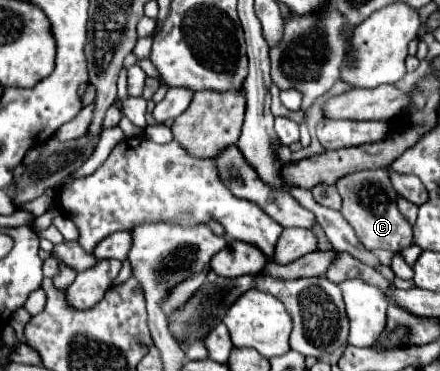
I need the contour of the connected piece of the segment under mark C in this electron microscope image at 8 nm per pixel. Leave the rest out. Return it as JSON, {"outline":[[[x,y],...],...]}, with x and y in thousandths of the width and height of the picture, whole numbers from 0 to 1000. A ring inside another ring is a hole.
{"outline":[[[848,456],[848,461],[811,461],[811,466],[793,466],[793,472],[784,472],[784,477],[775,477],[766,493],[766,509],[770,509],[770,526],[780,531],[780,563],[775,563],[775,574],[780,574],[780,585],[789,590],[789,601],[807,617],[807,628],[811,628],[811,639],[816,639],[816,650],[834,666],[834,671],[884,671],[884,677],[898,677],[898,682],[907,682],[907,677],[916,677],[920,666],[930,666],[930,660],[939,660],[939,606],[930,601],[930,596],[920,596],[920,585],[911,580],[911,569],[902,563],[902,515],[893,509],[893,499],[889,499],[889,488],[884,488],[884,466],[875,461],[875,456]],[[834,509],[852,509],[852,526],[843,526],[843,531],[834,531],[834,526],[825,526],[825,520],[834,520]],[[825,536],[848,536],[843,547],[825,547]]]}

